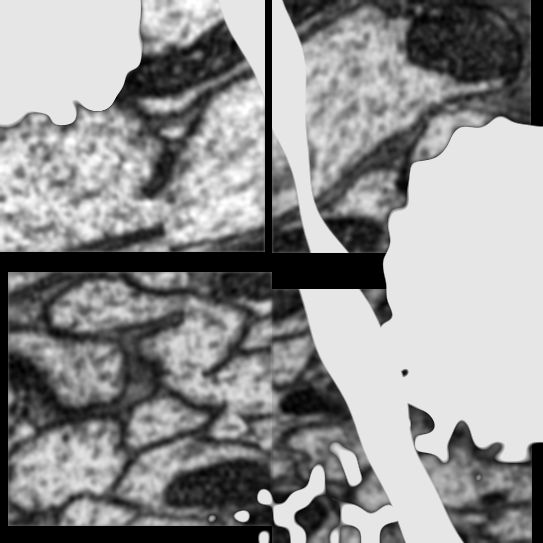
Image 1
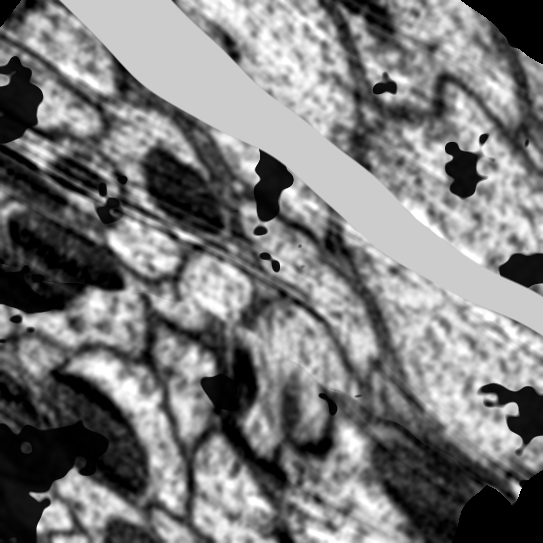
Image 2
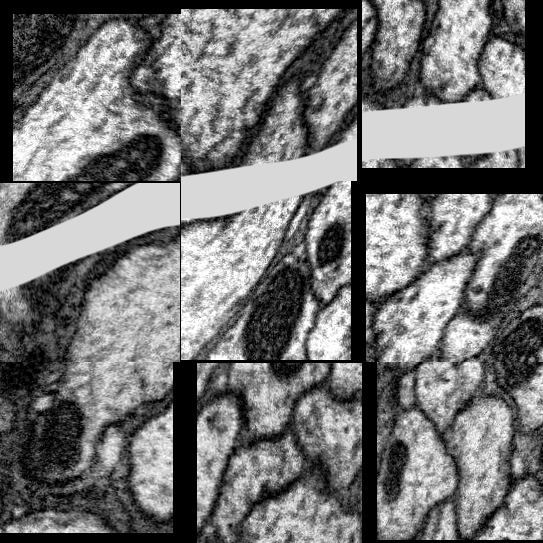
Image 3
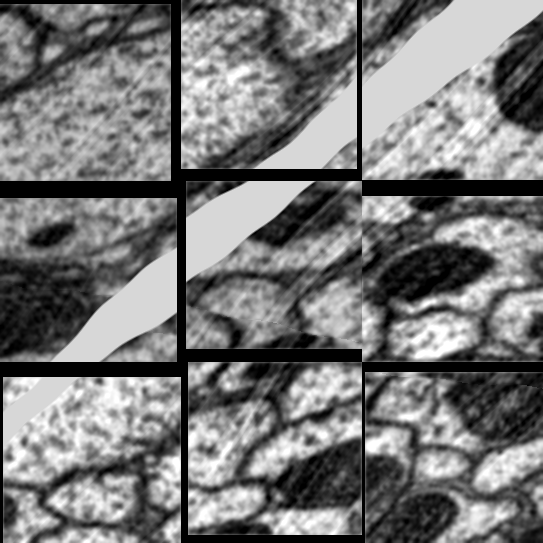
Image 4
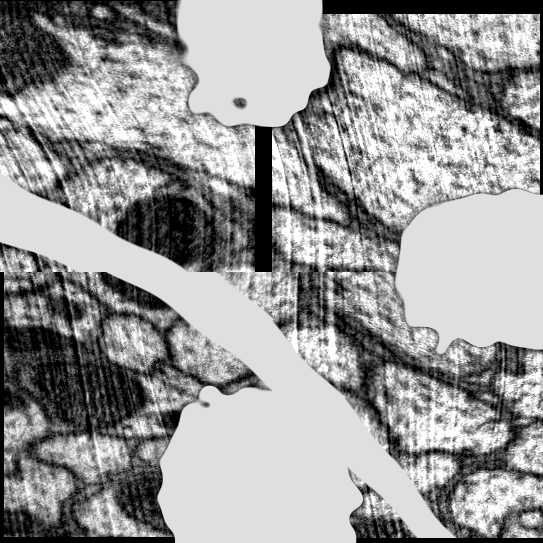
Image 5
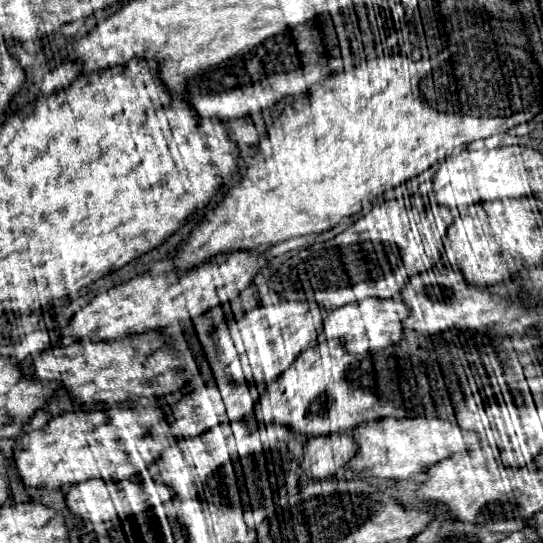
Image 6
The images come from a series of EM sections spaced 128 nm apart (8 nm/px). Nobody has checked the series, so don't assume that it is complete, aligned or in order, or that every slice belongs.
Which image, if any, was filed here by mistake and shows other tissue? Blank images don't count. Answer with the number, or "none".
none

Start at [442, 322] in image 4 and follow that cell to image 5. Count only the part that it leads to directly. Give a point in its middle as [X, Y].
[129, 342]

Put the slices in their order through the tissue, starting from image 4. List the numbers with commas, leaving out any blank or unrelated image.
4, 2, 5, 6, 1, 3

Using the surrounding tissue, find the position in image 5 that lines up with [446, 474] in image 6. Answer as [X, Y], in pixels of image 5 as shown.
[83, 483]

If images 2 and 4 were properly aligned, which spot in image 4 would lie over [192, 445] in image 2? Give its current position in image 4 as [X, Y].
[255, 432]

